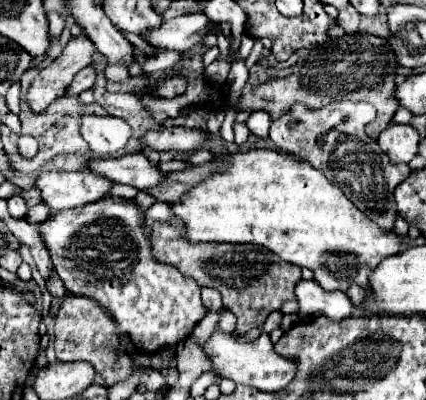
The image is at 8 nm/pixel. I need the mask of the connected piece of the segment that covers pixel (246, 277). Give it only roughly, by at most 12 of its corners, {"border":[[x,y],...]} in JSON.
{"border":[[170,202],[154,256],[220,290],[240,334],[296,300],[300,266],[258,244],[192,244]]}

